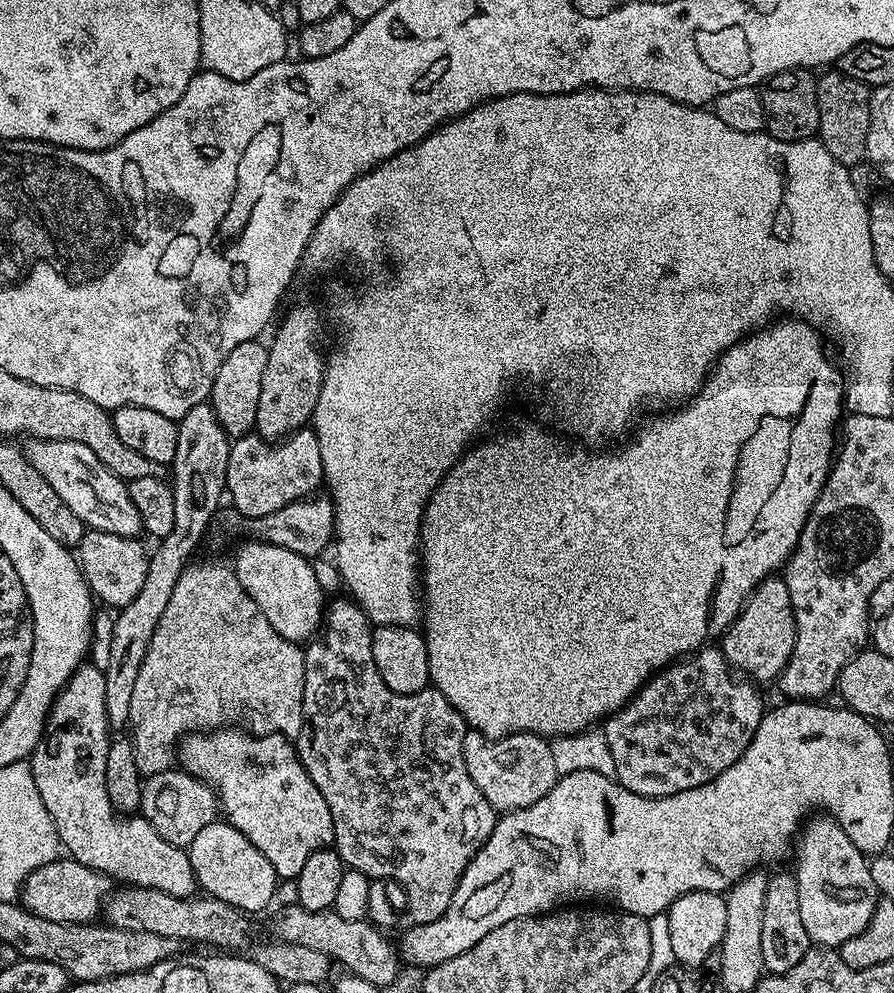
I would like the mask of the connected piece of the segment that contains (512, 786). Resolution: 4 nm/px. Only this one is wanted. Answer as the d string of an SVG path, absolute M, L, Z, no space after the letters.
M465 731L464 761L470 778L474 778L474 786L482 790L482 798L486 798L498 814L534 806L538 798L550 794L558 779L551 743L532 732L513 732L510 736L489 738L480 732Z

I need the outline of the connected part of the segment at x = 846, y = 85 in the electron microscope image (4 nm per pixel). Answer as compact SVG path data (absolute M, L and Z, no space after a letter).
M828 70L816 82L818 94L818 126L820 131L818 139L820 143L830 150L830 154L845 166L865 163L868 155L866 146L866 134L870 134L870 95L869 85L858 82L839 70Z

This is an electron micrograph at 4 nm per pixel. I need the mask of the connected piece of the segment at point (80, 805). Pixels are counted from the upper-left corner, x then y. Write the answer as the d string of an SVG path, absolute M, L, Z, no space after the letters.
M81 666L60 689L52 701L52 709L44 722L44 732L31 754L30 763L34 774L34 786L60 835L63 851L82 866L93 868L124 886L153 888L172 894L183 900L195 897L198 892L196 876L192 873L190 858L185 849L174 846L150 826L139 814L117 814L106 794L104 771L110 743L110 729L106 718L106 684L99 667Z

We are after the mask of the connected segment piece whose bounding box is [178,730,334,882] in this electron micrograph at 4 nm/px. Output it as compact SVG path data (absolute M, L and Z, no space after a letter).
M220 730L212 734L204 734L196 738L185 737L184 746L179 747L178 760L183 771L196 779L204 781L216 794L219 811L227 823L234 825L274 866L277 877L281 881L295 881L296 875L306 866L306 858L325 846L333 843L332 819L330 806L326 806L326 798L314 786L310 774L302 766L300 756L296 752L295 743L279 732L265 731L264 736L250 736L240 730Z

